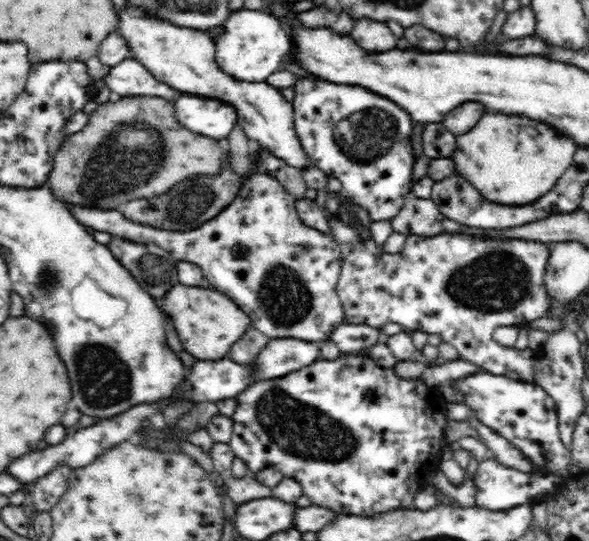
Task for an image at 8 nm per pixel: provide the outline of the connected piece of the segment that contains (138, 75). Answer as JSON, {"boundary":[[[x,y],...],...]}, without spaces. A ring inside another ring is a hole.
{"boundary":[[[128,58],[108,70],[102,77],[114,98],[128,96],[160,96],[164,99],[176,99],[179,91],[168,84],[158,81],[139,61]]]}

